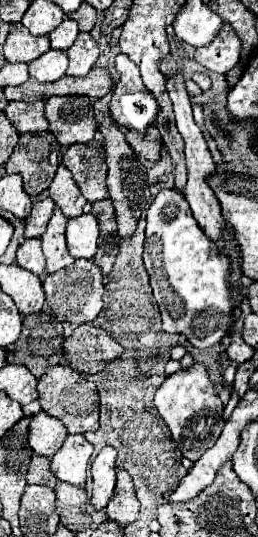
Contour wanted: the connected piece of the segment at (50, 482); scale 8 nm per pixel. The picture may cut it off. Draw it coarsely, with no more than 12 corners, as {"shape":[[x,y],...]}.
{"shape":[[34,456],[28,466],[28,484],[54,488],[50,458]]}

